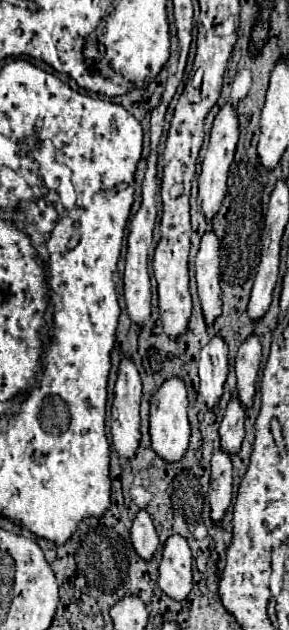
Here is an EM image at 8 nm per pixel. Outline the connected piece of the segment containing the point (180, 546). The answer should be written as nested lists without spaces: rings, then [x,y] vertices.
[[[170,535],[164,543],[158,585],[176,601],[186,599],[192,589],[192,553],[182,535]]]

